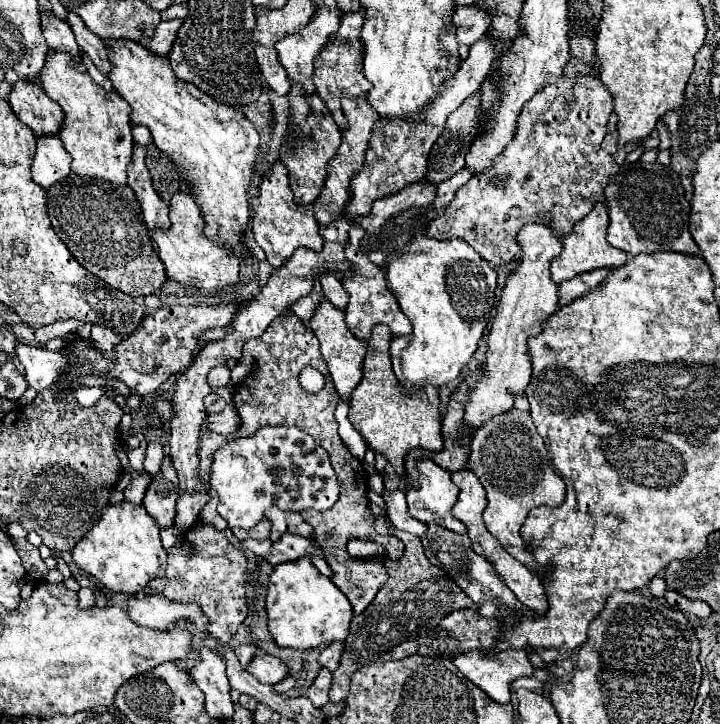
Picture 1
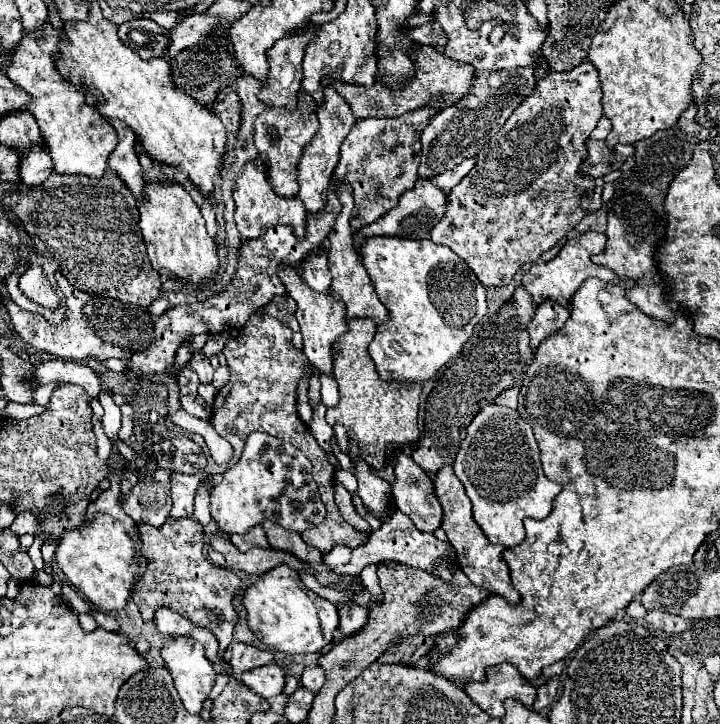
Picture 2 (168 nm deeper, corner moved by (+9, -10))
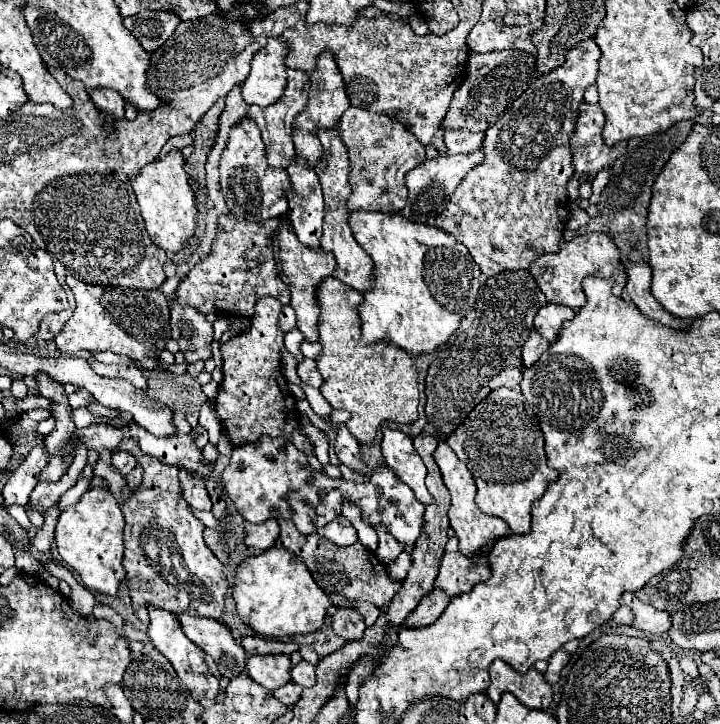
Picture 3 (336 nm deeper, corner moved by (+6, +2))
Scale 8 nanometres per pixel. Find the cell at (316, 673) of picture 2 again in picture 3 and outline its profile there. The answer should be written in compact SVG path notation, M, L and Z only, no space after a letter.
M302 660L300 664L296 664L292 668L292 682L300 684L300 686L314 686L316 684L316 674L314 674L314 666L308 664L306 660Z

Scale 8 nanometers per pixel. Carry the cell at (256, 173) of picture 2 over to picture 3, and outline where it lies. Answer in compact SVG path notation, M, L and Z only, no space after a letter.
M248 116L240 118L228 136L228 144L220 156L220 188L224 192L228 210L246 220L264 222L268 218L282 216L288 210L286 192L290 190L290 180L284 168L272 168L266 160L264 142L260 130Z

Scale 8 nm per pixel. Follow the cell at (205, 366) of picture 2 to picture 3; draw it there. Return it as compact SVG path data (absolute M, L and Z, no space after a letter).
M170 300L170 310L172 310L170 320L172 338L178 342L186 362L208 360L212 356L210 344L214 338L214 330L212 324L206 320L206 316L196 308L178 304L176 300Z

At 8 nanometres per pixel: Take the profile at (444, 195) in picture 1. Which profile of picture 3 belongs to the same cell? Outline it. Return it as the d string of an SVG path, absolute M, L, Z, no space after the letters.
M446 130L444 142L446 142L448 154L460 154L460 152L470 154L482 146L484 134L482 132L464 132L464 130Z

